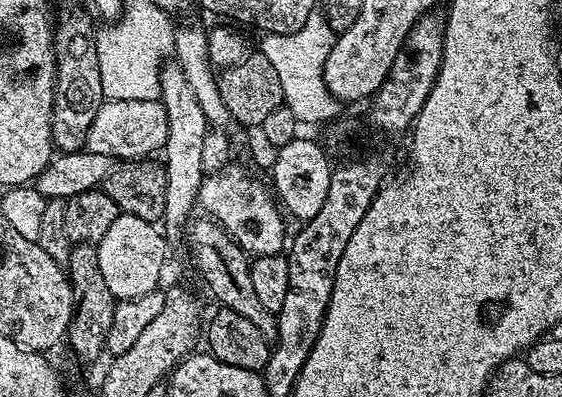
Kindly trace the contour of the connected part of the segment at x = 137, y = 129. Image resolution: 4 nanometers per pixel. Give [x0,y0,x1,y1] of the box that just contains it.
[85,99,169,163]

